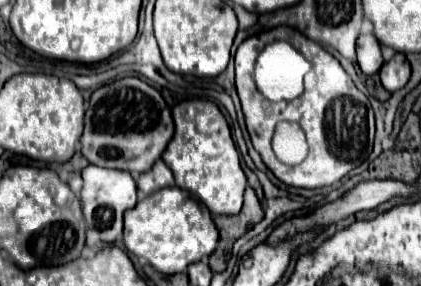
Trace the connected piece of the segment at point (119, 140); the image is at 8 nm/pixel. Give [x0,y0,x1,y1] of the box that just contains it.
[80,78,172,174]

